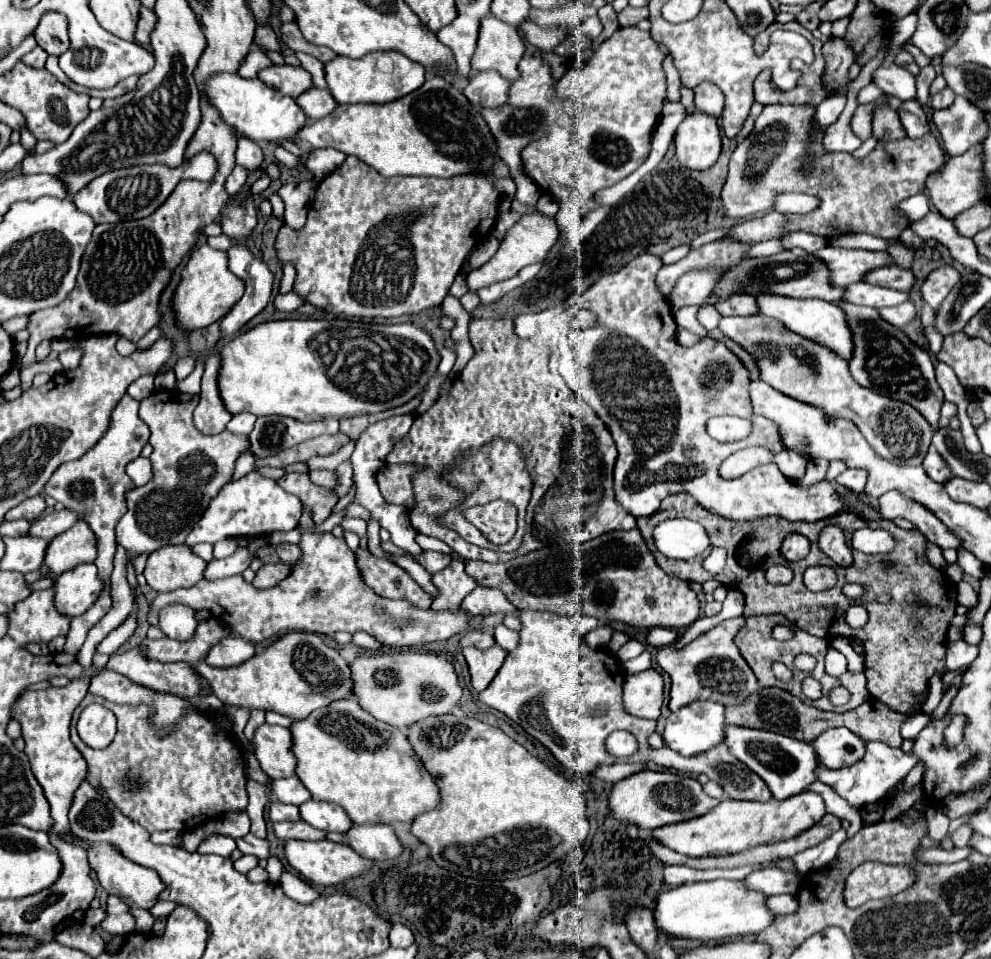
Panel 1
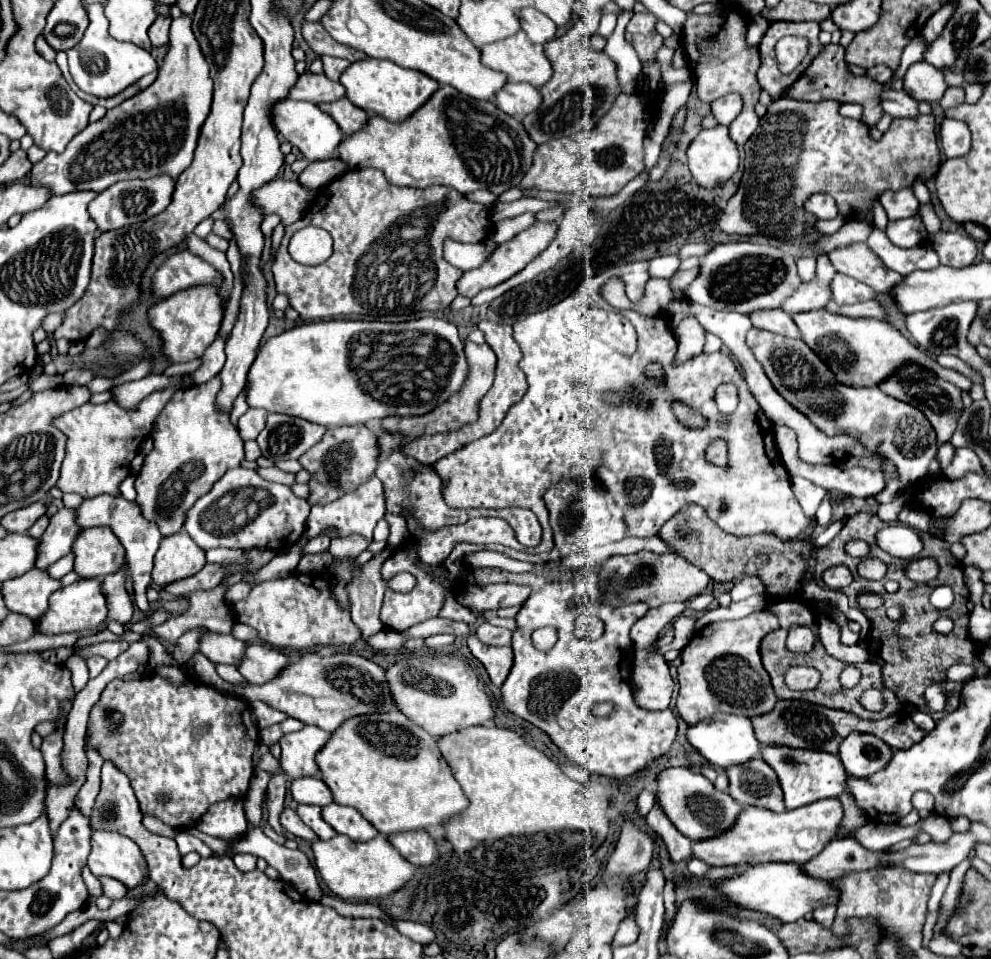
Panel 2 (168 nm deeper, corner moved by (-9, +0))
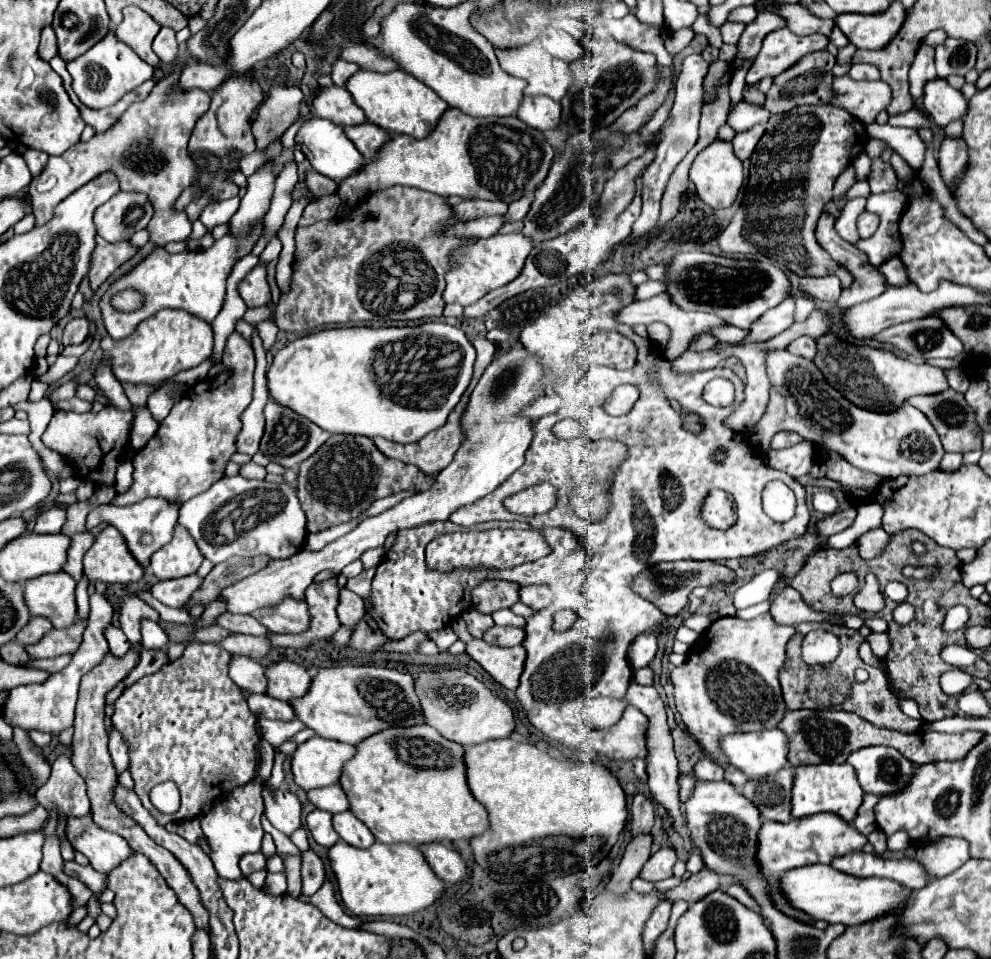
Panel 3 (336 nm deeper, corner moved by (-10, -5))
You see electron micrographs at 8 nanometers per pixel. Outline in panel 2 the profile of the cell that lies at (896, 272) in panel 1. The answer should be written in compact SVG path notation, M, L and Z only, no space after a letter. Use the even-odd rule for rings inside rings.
M852 243L846 247L838 247L828 253L828 259L838 273L850 275L878 293L886 293L896 283L902 281L902 275L886 269L886 265L866 243Z

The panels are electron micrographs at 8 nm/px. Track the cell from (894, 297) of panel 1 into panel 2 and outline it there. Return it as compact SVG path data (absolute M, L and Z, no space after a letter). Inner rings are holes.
M842 273L834 275L834 279L830 281L830 291L838 305L860 303L860 301L868 301L868 299L876 297L876 293L870 291L870 287L866 287L864 283L858 283L856 279L846 277Z

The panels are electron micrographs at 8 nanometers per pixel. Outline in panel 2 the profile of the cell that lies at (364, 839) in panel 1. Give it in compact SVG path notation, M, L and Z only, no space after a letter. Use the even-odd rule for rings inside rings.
M408 831L408 833L396 833L388 837L394 847L398 847L400 855L404 859L410 859L414 865L434 865L440 859L436 841L426 831Z

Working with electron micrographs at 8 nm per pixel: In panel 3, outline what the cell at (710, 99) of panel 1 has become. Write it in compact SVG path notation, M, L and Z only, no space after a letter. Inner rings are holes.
M745 100L737 102L735 106L729 106L729 112L727 112L727 124L737 130L737 132L743 132L743 130L749 130L751 126L759 124L759 122L767 122L771 114L761 108L761 106L755 106L755 104L747 104Z

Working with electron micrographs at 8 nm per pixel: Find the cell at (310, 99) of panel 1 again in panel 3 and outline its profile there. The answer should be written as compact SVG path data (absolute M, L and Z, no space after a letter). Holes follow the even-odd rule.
M371 122L355 124L355 126L347 128L345 134L367 160L371 160L373 154L389 140L389 132L383 132L383 128L375 128L375 124L371 124Z

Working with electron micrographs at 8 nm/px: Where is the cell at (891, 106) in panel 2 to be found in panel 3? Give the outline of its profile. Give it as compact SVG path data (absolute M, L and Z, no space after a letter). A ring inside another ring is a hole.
M843 76L835 78L833 88L837 96L831 100L831 104L849 110L863 124L871 124L875 116L887 110L887 104L891 104L891 88L881 80L855 82L849 76Z

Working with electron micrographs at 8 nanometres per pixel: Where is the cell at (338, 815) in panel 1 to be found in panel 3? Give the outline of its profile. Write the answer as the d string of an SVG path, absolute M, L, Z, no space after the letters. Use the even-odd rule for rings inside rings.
M349 810L333 816L333 828L339 834L339 838L351 846L369 848L375 842L375 836L369 832L369 828L361 820L357 820L357 816Z

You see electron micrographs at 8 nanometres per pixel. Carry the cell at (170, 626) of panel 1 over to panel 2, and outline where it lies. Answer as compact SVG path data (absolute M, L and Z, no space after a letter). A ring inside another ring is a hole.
M206 633L200 639L200 653L204 653L212 663L226 663L238 667L244 657L246 643L234 639L232 635Z

